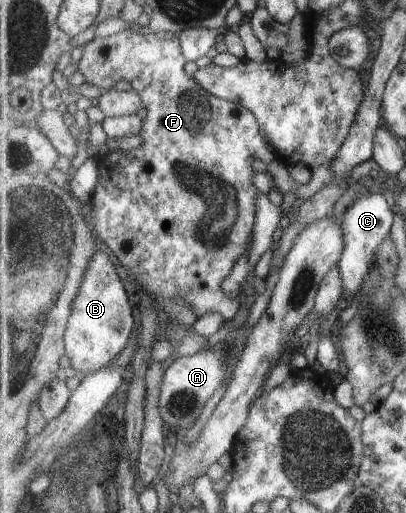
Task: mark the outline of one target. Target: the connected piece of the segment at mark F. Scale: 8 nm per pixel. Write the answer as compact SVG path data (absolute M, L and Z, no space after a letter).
M130 28L124 29L108 37L95 37L91 42L88 42L84 46L81 59L79 61L78 68L80 72L85 76L85 82L98 86L101 88L110 88L119 82L119 80L125 80L130 82L133 89L135 89L144 102L144 127L142 128L141 136L144 139L144 143L134 149L128 151L114 151L105 155L97 155L97 167L98 176L97 182L94 186L94 191L91 195L89 202L92 205L90 212L90 224L93 228L96 238L105 244L105 249L109 249L114 252L121 264L125 267L127 274L131 277L131 280L135 282L135 289L146 289L149 293L155 296L155 301L152 301L153 306L158 306L161 300L177 300L179 302L185 302L192 309L197 318L209 314L209 312L219 312L227 321L230 321L239 306L243 303L242 299L231 300L223 288L221 288L221 282L231 274L233 266L237 264L237 260L241 256L246 256L251 252L251 245L253 245L254 226L256 223L257 212L257 196L259 196L260 190L255 186L253 182L255 168L253 168L253 162L260 158L262 160L268 160L270 158L277 158L277 152L274 150L274 146L271 143L265 143L263 136L261 136L261 128L258 118L247 107L240 105L236 102L222 99L221 97L211 94L200 82L196 81L196 78L189 76L185 72L185 64L187 64L187 58L182 51L182 40L177 33L169 33L168 31L159 31L154 33L137 33Z

